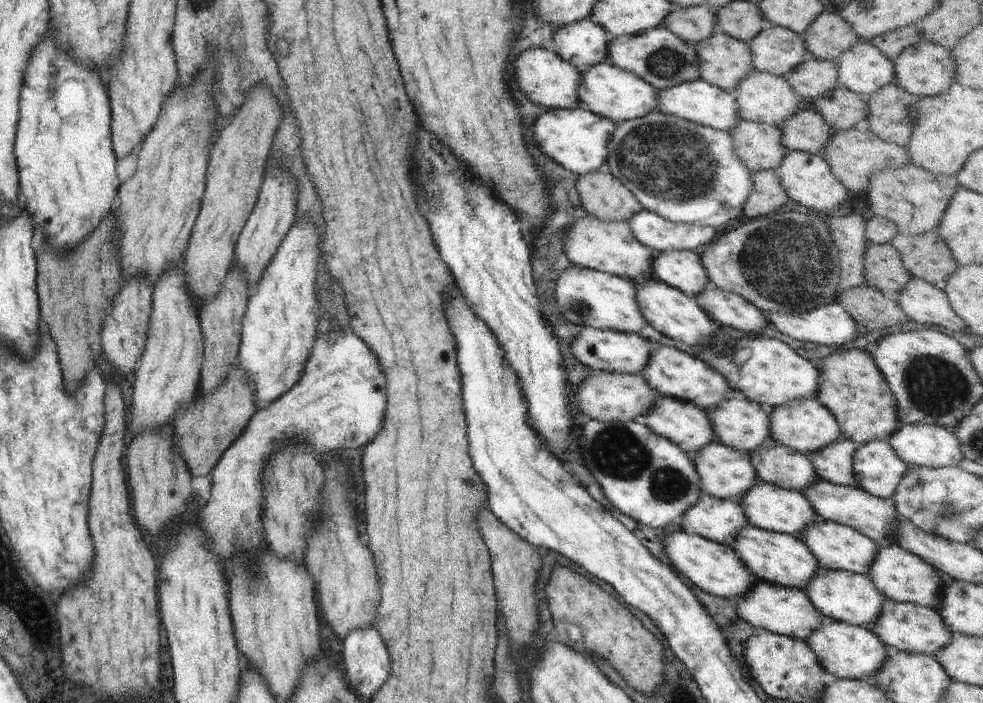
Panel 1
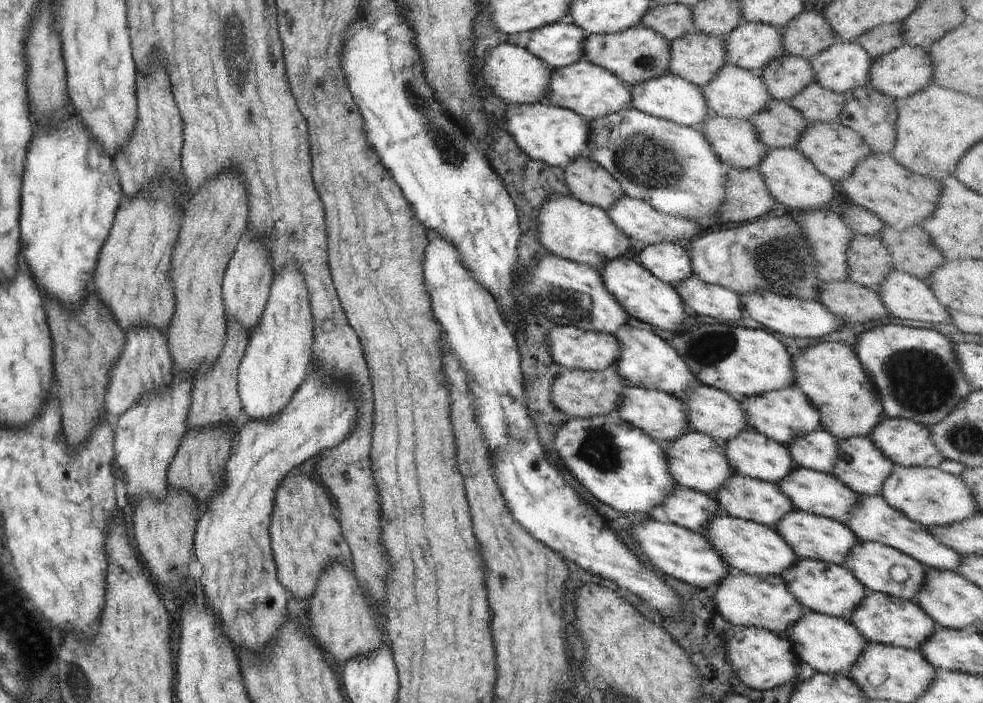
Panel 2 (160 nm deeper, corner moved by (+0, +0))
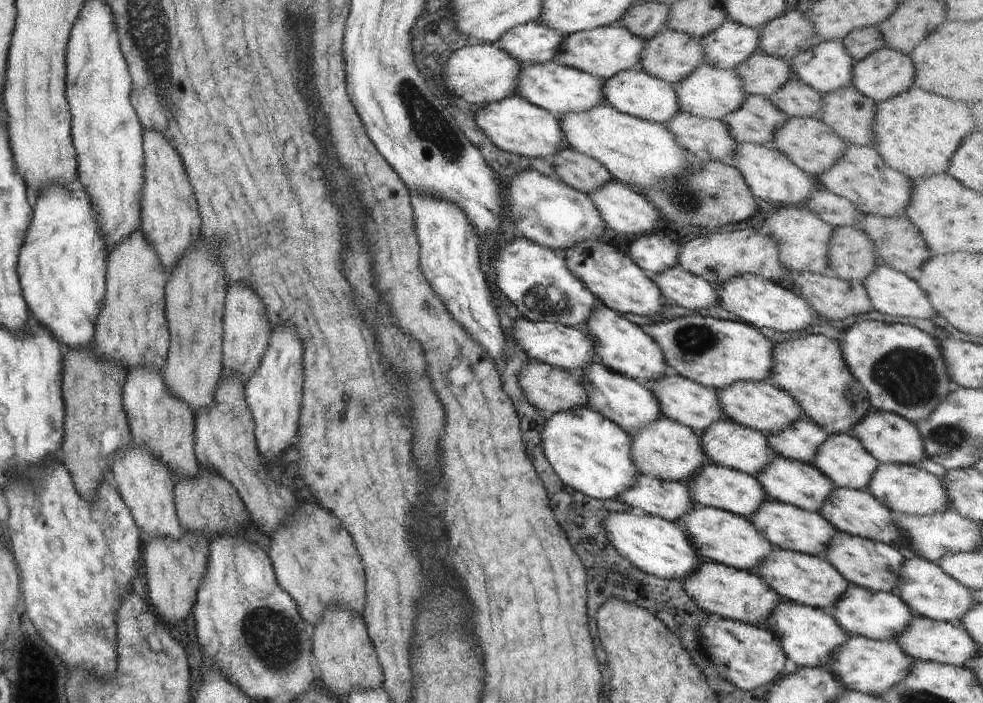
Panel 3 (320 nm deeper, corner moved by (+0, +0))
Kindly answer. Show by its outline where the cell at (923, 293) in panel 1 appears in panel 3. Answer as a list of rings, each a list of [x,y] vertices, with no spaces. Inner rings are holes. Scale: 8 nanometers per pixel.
[[[882,262],[874,267],[863,285],[870,297],[873,310],[878,314],[900,316],[900,318],[902,316],[906,316],[906,318],[931,318],[934,316],[930,302],[924,298],[924,293],[916,281]]]

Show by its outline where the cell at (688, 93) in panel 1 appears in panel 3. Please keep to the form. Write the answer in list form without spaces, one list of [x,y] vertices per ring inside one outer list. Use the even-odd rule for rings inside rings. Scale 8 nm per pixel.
[[[640,67],[620,71],[612,78],[603,81],[601,91],[604,105],[610,105],[618,112],[653,123],[665,125],[680,111],[676,88],[658,77],[650,76]]]

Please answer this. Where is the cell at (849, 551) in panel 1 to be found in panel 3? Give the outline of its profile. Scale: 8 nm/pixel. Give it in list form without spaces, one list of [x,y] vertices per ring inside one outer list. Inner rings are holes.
[[[766,498],[765,503],[757,508],[757,511],[747,518],[766,540],[774,547],[790,549],[807,555],[816,555],[827,560],[826,549],[829,540],[833,539],[838,530],[825,519],[819,512],[808,512],[807,510],[783,503],[774,499]]]

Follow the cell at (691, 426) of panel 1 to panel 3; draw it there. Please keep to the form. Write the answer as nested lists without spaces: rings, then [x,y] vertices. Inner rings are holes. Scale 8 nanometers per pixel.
[[[592,362],[589,367],[582,370],[581,375],[583,376],[583,387],[587,392],[586,406],[615,422],[631,437],[642,427],[647,427],[661,418],[661,408],[647,384],[612,372],[597,362]]]

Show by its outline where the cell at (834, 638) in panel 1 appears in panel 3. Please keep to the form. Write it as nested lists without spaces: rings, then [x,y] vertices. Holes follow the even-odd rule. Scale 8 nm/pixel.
[[[782,600],[773,610],[773,614],[767,620],[769,630],[780,641],[780,646],[787,658],[790,658],[798,667],[824,667],[831,659],[834,651],[837,651],[846,642],[847,632],[837,623],[829,610],[812,608],[800,603]]]

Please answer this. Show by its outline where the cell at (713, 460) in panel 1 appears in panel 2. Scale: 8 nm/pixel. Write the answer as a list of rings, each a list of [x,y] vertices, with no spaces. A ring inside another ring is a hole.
[[[689,428],[677,439],[662,444],[667,456],[668,468],[673,476],[673,480],[678,485],[695,490],[709,496],[716,496],[717,490],[736,472],[729,465],[725,457],[723,444],[718,444],[710,436],[701,432],[694,432]]]

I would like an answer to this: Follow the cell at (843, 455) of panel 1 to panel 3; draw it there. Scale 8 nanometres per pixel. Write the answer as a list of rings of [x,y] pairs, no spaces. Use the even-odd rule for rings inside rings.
[[[810,418],[796,419],[782,430],[766,434],[771,450],[787,459],[812,464],[828,435]]]

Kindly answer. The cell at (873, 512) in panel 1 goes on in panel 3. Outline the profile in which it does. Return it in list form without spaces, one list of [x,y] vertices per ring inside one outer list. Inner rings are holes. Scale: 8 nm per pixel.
[[[774,455],[771,463],[763,472],[760,471],[756,478],[762,485],[766,498],[792,504],[811,513],[819,512],[822,503],[829,499],[834,488],[830,479],[813,464],[787,459],[780,455]]]

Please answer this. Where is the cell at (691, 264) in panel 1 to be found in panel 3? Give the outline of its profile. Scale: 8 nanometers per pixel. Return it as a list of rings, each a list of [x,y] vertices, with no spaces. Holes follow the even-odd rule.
[[[662,230],[641,235],[628,246],[628,256],[651,278],[677,265],[681,239]]]

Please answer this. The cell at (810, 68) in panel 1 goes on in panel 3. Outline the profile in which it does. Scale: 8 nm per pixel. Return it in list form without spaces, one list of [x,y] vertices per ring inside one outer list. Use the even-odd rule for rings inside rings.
[[[756,50],[748,59],[733,68],[740,77],[742,90],[746,95],[760,95],[768,98],[782,84],[791,79],[791,64],[784,59]]]

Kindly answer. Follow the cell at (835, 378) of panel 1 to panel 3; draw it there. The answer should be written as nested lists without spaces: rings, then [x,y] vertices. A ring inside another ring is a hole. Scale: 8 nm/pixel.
[[[816,333],[796,335],[796,338],[784,340],[773,348],[773,368],[766,382],[785,390],[801,408],[805,418],[812,419],[828,436],[852,431],[853,426],[868,412],[874,410],[868,399],[854,401],[849,394],[853,393],[853,376],[846,366],[841,348],[835,340]]]

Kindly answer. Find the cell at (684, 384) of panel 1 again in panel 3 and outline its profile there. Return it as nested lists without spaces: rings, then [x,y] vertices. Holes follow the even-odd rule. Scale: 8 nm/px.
[[[602,303],[597,311],[590,315],[587,330],[584,332],[593,340],[595,350],[593,362],[603,364],[612,372],[647,384],[671,371],[666,364],[662,349],[646,334],[642,326],[628,321],[621,313]]]

